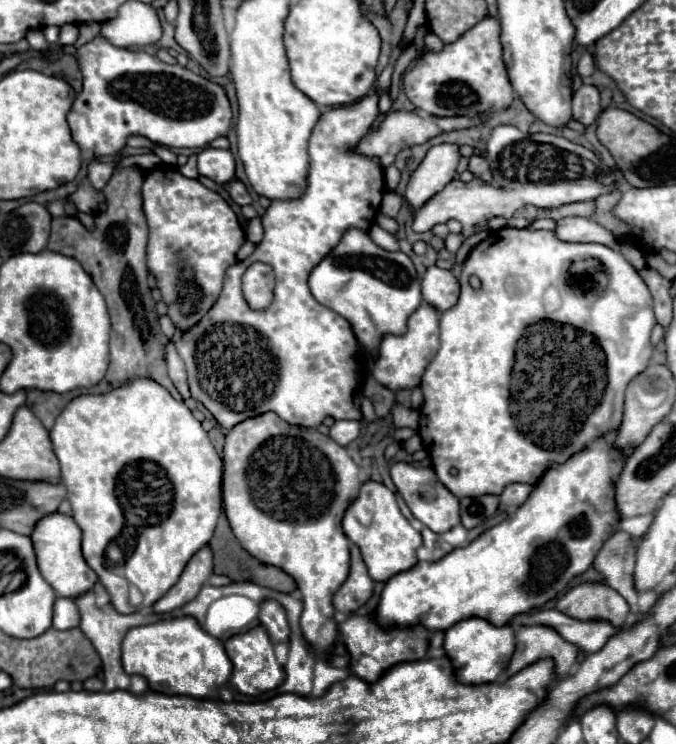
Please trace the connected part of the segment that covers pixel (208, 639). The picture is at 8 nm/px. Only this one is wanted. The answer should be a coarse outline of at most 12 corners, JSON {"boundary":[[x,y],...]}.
{"boundary":[[190,615],[132,627],[126,673],[166,695],[216,697],[222,641]]}

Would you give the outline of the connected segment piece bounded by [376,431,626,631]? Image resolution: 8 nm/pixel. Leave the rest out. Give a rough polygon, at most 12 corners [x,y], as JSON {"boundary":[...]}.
{"boundary":[[600,435],[512,517],[388,579],[382,627],[504,625],[620,525]]}

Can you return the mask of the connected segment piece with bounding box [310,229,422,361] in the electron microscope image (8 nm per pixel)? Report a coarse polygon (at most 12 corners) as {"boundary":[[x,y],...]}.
{"boundary":[[348,229],[310,273],[370,357],[422,303],[410,257]]}

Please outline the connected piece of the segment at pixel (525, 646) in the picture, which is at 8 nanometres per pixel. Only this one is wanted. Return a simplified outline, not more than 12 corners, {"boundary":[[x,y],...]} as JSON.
{"boundary":[[552,627],[516,629],[516,651],[506,669],[552,657],[556,673],[568,675],[578,647]]}

